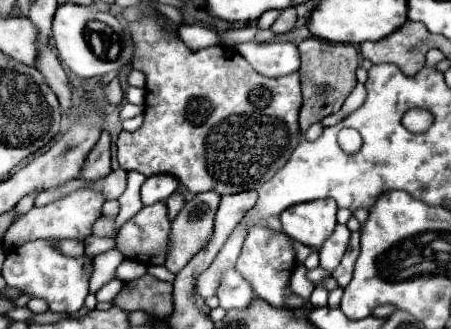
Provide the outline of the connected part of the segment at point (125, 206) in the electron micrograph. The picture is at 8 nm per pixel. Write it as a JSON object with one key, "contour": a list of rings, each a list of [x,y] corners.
{"contour":[[[129,171],[127,179],[127,188],[119,198],[119,216],[117,216],[117,228],[121,228],[123,222],[127,222],[131,216],[135,216],[143,204],[140,199],[140,188],[146,177],[137,171]]]}

